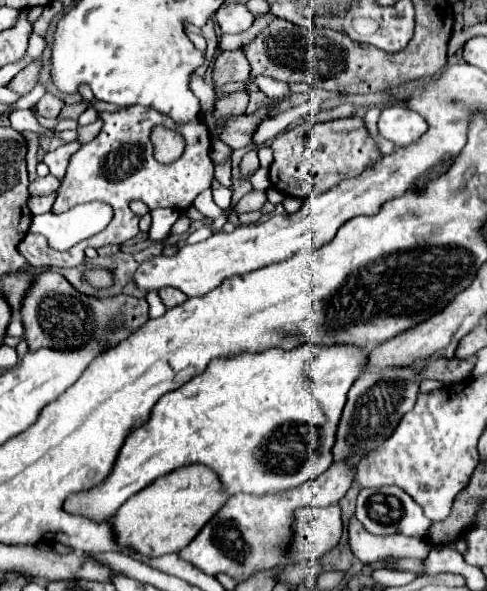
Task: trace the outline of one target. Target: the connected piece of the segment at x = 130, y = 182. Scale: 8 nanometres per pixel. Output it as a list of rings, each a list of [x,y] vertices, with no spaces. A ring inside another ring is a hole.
[[[130,106],[126,110],[120,110],[120,112],[102,112],[100,118],[104,120],[104,126],[102,126],[102,132],[88,144],[84,144],[70,160],[68,164],[68,170],[66,170],[66,178],[62,182],[62,190],[52,206],[52,212],[54,214],[60,214],[60,212],[66,212],[70,210],[72,206],[76,204],[82,204],[82,202],[92,202],[92,200],[100,200],[108,206],[112,206],[114,210],[114,218],[112,222],[108,224],[106,232],[100,232],[80,244],[76,244],[74,248],[66,250],[66,252],[54,252],[48,248],[46,244],[46,238],[40,236],[40,234],[34,234],[34,232],[28,232],[26,238],[16,246],[18,252],[26,258],[26,262],[34,268],[62,268],[62,266],[78,266],[82,260],[84,260],[84,250],[86,248],[100,248],[100,246],[108,246],[108,244],[124,244],[128,240],[132,240],[138,232],[138,216],[128,208],[130,200],[132,198],[138,198],[142,202],[146,202],[148,208],[174,208],[174,210],[186,210],[188,206],[192,206],[194,198],[204,192],[206,188],[210,188],[210,182],[212,182],[212,176],[214,176],[214,164],[210,160],[210,134],[206,132],[206,126],[202,124],[202,120],[196,120],[194,124],[172,124],[172,120],[168,116],[162,116],[158,110],[154,108],[146,108],[146,106]],[[154,126],[166,126],[170,130],[176,130],[178,134],[184,136],[186,140],[186,148],[182,152],[182,156],[172,162],[172,164],[160,164],[157,168],[154,166],[154,156],[152,156],[152,142],[150,142],[150,132]]]

